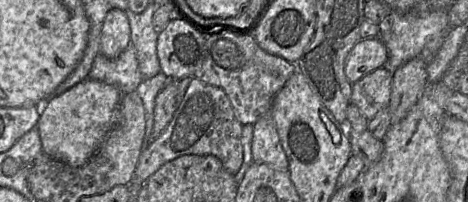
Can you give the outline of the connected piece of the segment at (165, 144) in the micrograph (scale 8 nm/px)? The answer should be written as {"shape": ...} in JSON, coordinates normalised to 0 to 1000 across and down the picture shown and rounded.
{"shape":[[[410,381],[365,599],[348,653],[312,713],[293,797],[278,911],[308,911],[348,812],[391,767],[457,767],[502,866],[519,792],[517,624],[476,441]]]}

